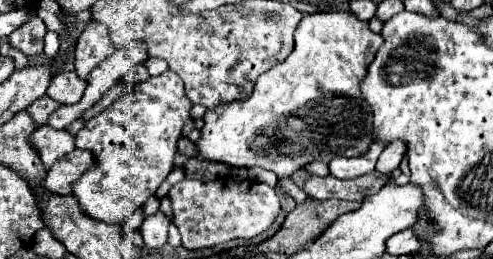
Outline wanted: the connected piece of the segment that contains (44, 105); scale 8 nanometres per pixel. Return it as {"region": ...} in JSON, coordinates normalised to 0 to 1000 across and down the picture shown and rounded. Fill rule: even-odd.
{"region":[[[87,371],[87,378],[71,386],[71,394],[55,417],[55,432],[63,440],[63,456],[71,463],[71,479],[75,479],[75,486],[87,486],[87,479],[95,471],[99,440],[103,440],[108,425],[116,425],[120,409],[124,409],[120,394],[112,394],[112,386],[103,386],[103,378]]]}

